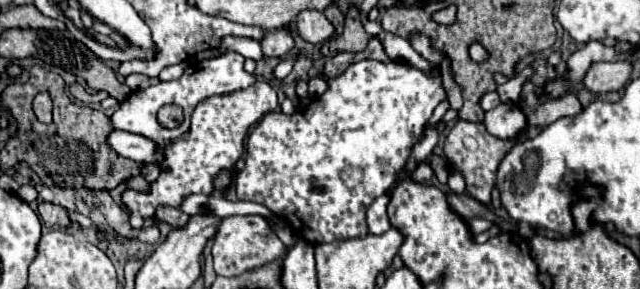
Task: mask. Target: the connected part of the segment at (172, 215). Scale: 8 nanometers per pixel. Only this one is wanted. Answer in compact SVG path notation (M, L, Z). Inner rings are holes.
M160 207L160 209L156 211L156 215L158 215L158 219L166 221L168 225L180 225L180 227L184 227L184 213L182 213L182 211L178 211L178 209Z

